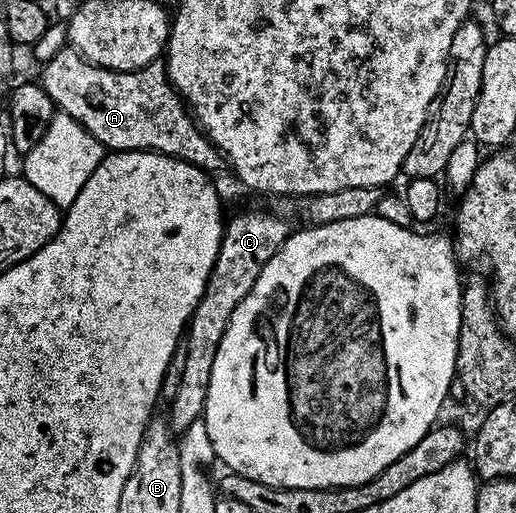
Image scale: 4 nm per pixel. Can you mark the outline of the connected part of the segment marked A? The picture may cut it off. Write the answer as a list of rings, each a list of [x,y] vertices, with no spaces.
[[[64,47],[44,63],[41,84],[56,110],[68,113],[73,120],[81,123],[81,127],[89,131],[93,139],[102,143],[104,150],[164,153],[166,157],[180,157],[182,161],[188,161],[204,171],[217,168],[219,161],[221,165],[219,148],[203,132],[183,98],[171,86],[166,64],[162,60],[149,63],[137,71],[113,71],[87,61],[73,48]]]

